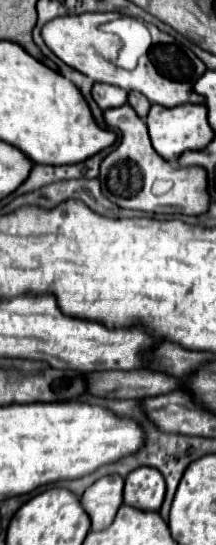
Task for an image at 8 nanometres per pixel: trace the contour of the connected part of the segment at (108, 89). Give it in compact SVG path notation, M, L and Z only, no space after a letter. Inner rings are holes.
M93 85L93 99L99 105L99 109L111 109L121 107L127 103L127 93L123 89L115 89L113 85Z

